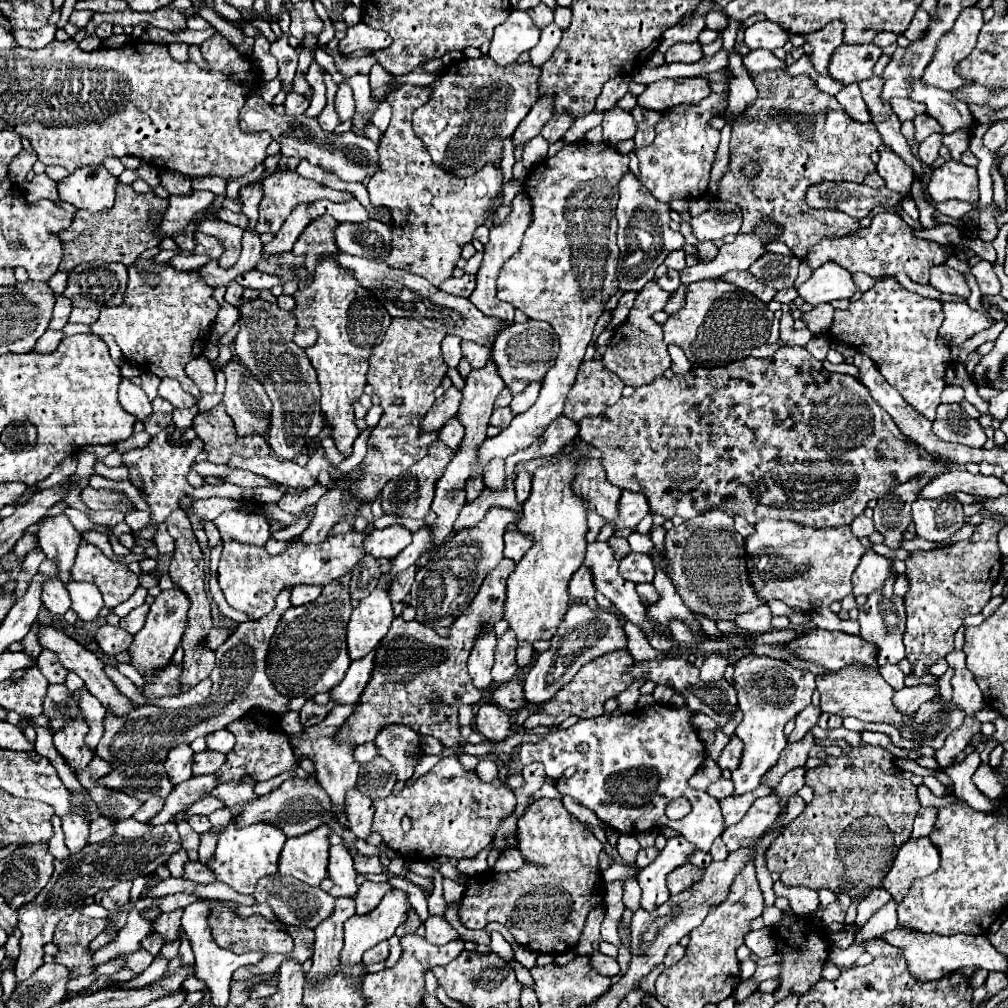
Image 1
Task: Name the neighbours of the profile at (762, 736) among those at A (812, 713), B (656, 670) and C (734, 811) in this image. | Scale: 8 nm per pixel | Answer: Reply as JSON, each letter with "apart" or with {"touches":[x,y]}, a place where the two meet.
{"A":{"touches":[802,709]},"B":{"touches":[736,696]},"C":{"touches":[746,793]}}

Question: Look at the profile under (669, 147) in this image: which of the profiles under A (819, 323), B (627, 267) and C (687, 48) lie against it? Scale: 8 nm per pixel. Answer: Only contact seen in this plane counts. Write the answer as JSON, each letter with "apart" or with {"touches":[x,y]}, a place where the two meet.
{"A":"apart","B":{"touches":[650,193]},"C":"apart"}

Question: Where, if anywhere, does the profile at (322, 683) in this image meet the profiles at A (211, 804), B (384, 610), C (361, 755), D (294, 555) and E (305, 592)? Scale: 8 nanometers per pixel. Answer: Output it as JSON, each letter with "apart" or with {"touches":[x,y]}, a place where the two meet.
{"A":"apart","B":{"touches":[345,635]},"C":"apart","D":{"touches":[336,579]},"E":{"touches":[310,601]}}

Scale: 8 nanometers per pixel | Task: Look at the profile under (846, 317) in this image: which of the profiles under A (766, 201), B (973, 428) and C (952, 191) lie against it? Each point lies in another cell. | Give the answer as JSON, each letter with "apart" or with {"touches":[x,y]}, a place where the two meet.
{"A":"apart","B":{"touches":[936,411]},"C":"apart"}

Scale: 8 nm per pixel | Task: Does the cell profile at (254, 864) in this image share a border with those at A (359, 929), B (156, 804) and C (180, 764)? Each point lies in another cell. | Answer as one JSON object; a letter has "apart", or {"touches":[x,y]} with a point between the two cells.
{"A":"apart","B":"apart","C":"apart"}

